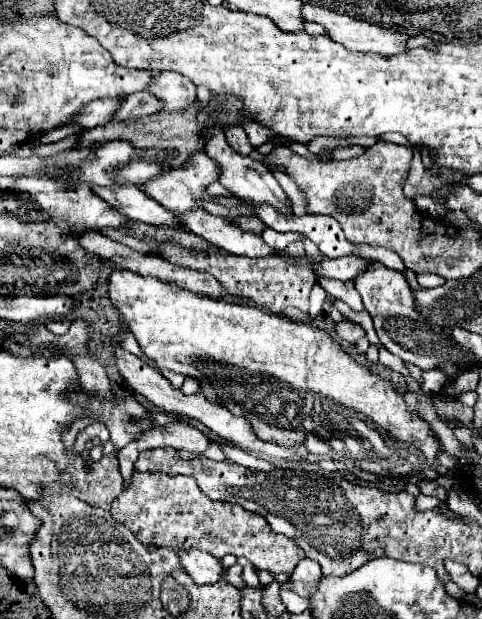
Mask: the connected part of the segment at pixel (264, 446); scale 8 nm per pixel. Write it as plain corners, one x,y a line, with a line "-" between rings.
119,348
119,350
113,352
113,362
115,362
119,374
123,376
125,384
127,384
133,392
145,396
145,398
147,398
149,402
153,402
159,410
163,410
163,412
167,412
167,414
171,414
171,416
181,416
181,418
199,420
199,422
205,424
209,430
213,430
217,436
221,436
221,438
233,442
235,446
239,446
239,448
243,448
243,450
249,450
249,452
257,452
257,454
269,456
269,458
295,460
295,456
301,456
301,458
307,456
307,450
305,450
303,446
299,446
299,448
281,448
281,446
267,444
267,442
259,440
259,438
253,434
251,424
249,424
243,416
233,416
227,408
223,408
223,406
219,406
219,404
215,404
215,402
205,400
203,392
197,392
197,394
187,396
187,394
183,394
181,390
175,390
175,388
171,386
171,382
169,382
161,372
157,372
157,370
151,368
151,366
147,366
147,362
143,362
139,356
135,356
135,354
131,354
131,352
123,350
123,348

